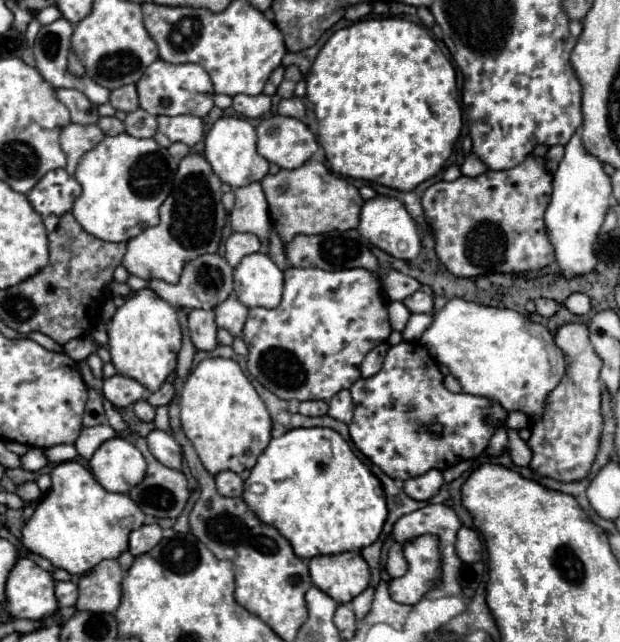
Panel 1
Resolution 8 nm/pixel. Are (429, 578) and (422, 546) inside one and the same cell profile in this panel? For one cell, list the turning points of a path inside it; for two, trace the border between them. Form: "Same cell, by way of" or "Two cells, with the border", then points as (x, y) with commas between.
Same cell, by way of (434, 560)

